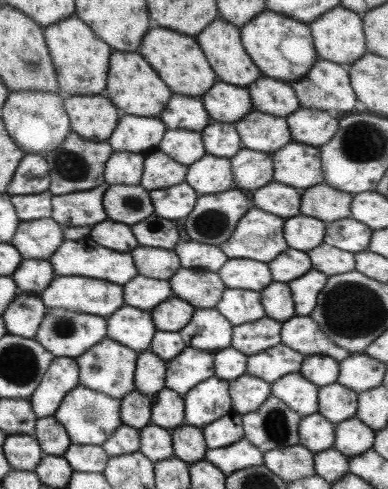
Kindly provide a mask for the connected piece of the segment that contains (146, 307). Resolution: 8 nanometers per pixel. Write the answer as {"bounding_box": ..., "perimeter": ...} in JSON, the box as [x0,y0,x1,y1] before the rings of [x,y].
{"bounding_box":[122,275,172,311],"perimeter":[[[142,275],[130,279],[126,285],[122,285],[122,289],[124,289],[124,305],[142,311],[151,311],[155,305],[172,295],[168,281],[156,281]]]}

